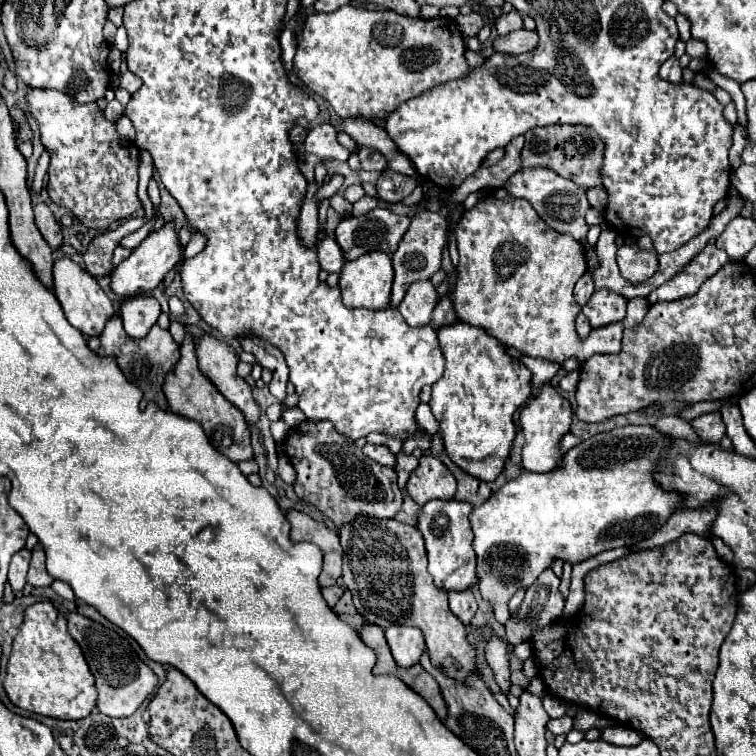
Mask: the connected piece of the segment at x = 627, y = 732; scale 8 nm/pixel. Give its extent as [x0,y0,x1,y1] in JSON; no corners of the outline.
[602,725,644,747]

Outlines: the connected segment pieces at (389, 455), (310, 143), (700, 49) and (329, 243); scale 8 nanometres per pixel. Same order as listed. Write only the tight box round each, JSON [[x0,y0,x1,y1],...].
[[364,445,396,467],[304,125,350,161],[686,39,706,57],[318,237,344,273]]

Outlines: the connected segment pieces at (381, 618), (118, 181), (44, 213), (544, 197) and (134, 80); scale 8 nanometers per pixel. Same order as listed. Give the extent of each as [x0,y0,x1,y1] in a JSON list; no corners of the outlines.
[[338,517,478,681],[28,89,142,231],[34,203,62,249],[506,167,590,243],[120,71,142,93]]

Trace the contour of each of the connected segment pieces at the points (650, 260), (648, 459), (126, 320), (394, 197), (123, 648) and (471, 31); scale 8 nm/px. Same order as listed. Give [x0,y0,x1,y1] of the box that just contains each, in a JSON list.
[[618,239,658,283],[470,425,682,625],[120,297,160,339],[376,171,418,203],[68,613,158,717],[456,11,484,37]]

